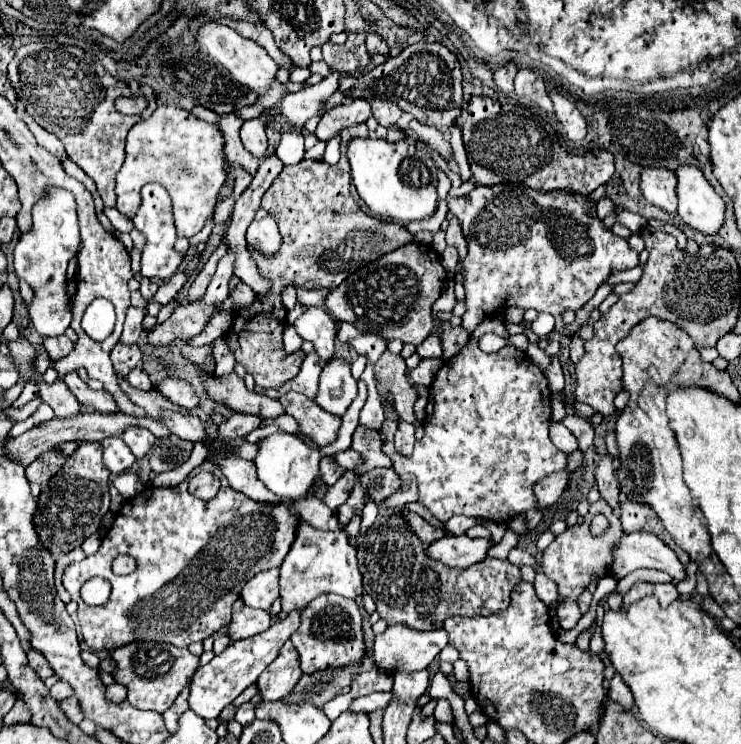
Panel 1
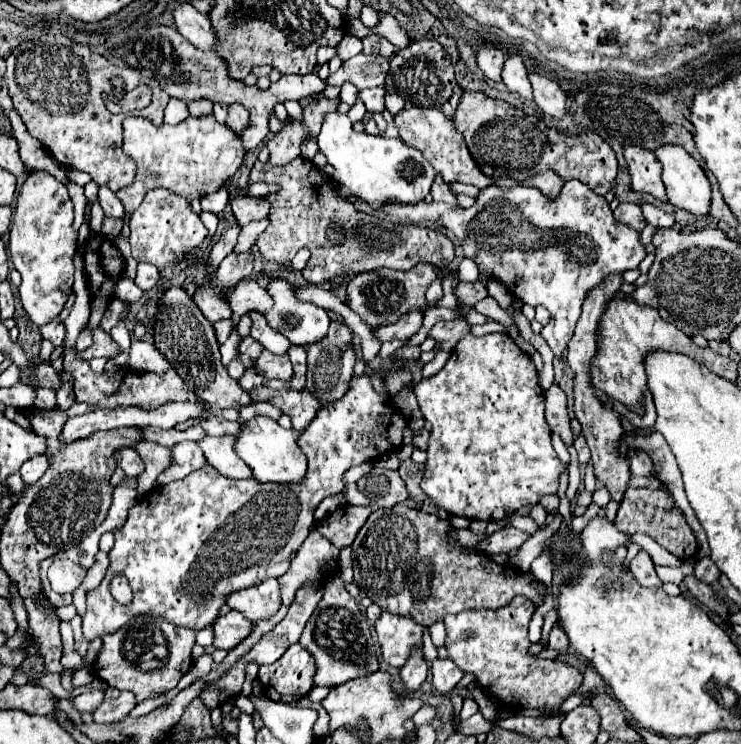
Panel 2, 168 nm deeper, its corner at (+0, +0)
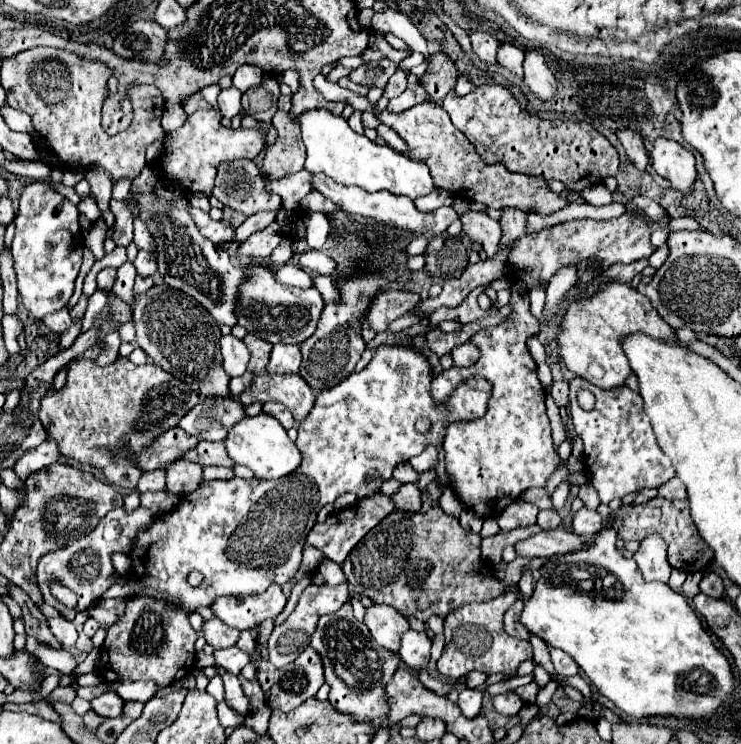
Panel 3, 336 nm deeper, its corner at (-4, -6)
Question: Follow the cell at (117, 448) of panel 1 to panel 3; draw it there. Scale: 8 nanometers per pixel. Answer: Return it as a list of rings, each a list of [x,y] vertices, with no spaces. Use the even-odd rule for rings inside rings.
[[[155,469],[155,471],[145,471],[137,483],[137,489],[141,493],[145,491],[159,491],[159,489],[165,489],[165,473],[161,469]]]

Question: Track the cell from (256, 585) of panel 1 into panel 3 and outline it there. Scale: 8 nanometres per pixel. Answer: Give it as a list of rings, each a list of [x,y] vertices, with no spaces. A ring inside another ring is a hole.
[[[271,585],[265,593],[243,597],[219,597],[211,609],[215,615],[235,629],[257,629],[265,619],[275,619],[285,609],[287,597],[279,585]]]

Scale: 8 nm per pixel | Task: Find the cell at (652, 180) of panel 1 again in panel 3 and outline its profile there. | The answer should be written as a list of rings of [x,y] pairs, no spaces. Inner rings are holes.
[[[627,129],[623,133],[617,133],[621,145],[625,147],[627,151],[627,157],[629,161],[641,171],[641,173],[647,173],[649,169],[649,151],[643,143],[643,139],[639,137],[639,133],[629,133]]]

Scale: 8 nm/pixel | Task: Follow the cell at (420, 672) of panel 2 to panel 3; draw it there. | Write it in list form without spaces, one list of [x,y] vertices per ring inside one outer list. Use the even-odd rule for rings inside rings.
[[[409,629],[403,639],[401,639],[401,649],[399,655],[405,663],[405,667],[415,673],[419,669],[427,669],[429,659],[431,659],[431,641],[425,633],[417,633]]]

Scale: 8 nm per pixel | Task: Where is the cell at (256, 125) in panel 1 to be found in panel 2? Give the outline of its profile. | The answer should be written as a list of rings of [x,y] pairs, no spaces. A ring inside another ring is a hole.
[[[233,103],[229,105],[229,115],[227,115],[227,125],[241,135],[241,131],[245,129],[245,125],[249,123],[249,115],[247,115],[247,109],[239,103]]]

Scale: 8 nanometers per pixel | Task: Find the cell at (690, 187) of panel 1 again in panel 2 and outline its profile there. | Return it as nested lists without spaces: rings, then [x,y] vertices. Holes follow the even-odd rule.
[[[681,145],[657,147],[655,157],[663,167],[661,179],[669,201],[695,215],[709,215],[711,185],[699,163]]]

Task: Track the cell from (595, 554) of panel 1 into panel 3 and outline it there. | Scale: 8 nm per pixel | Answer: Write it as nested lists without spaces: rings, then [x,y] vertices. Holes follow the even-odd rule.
[[[549,649],[551,653],[551,661],[555,665],[555,671],[559,675],[565,675],[565,677],[571,677],[571,675],[577,675],[579,673],[579,665],[575,665],[575,661],[571,657],[567,657],[567,653],[559,651],[559,649]]]

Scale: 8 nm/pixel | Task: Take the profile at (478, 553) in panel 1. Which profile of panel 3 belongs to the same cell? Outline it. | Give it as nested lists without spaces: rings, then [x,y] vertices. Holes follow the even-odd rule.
[[[557,527],[551,531],[541,531],[529,539],[523,539],[513,547],[521,557],[553,557],[553,555],[565,555],[569,551],[583,549],[585,539]]]

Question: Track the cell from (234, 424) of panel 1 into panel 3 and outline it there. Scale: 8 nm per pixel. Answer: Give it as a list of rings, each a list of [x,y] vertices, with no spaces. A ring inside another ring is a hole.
[[[265,403],[265,405],[263,405],[263,413],[273,415],[285,429],[291,429],[291,427],[295,425],[295,421],[293,421],[293,417],[291,417],[291,413],[289,413],[289,409],[287,409],[285,405],[279,405],[279,403]]]

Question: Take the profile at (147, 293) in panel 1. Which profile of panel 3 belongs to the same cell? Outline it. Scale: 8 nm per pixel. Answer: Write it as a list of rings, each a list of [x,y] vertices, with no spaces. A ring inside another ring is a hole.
[[[139,251],[137,259],[135,259],[135,269],[137,269],[139,277],[151,277],[157,271],[155,255],[151,255],[147,251]]]

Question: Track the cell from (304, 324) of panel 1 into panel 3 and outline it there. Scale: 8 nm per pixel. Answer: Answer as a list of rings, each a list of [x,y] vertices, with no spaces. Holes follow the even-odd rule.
[[[253,265],[247,271],[247,281],[239,293],[239,325],[243,325],[255,337],[269,343],[303,343],[315,331],[321,319],[325,301],[317,289],[299,289],[281,285],[265,265]]]

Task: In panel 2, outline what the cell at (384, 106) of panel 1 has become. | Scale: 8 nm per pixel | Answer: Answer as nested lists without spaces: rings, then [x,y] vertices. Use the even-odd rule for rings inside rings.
[[[385,95],[385,109],[391,113],[391,115],[397,115],[405,105],[405,99],[399,97],[399,95]]]

